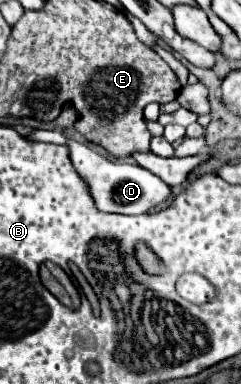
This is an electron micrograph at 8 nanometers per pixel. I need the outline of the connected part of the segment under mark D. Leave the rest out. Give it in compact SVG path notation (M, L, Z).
M34 131L28 135L32 141L42 141L42 143L56 143L56 145L66 145L70 149L70 161L78 173L78 177L86 179L86 187L90 189L90 197L94 205L100 211L106 213L122 213L122 215L140 215L150 211L152 207L160 205L170 197L170 187L156 177L154 173L142 169L140 165L134 163L124 163L124 161L112 161L106 159L104 155L92 151L88 145L82 145L74 139L68 139L62 131Z

